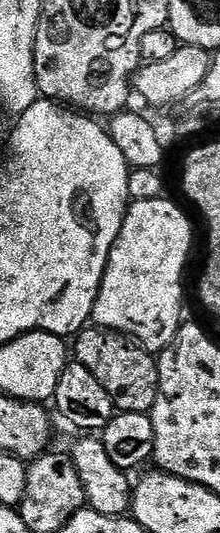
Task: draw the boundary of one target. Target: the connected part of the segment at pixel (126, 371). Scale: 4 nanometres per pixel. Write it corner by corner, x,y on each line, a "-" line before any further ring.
97,327
83,329
73,338
73,344
82,349
82,364
92,371
92,375
96,375
96,379
100,379
117,412
150,413
153,410
158,398
158,362
151,350
143,349
122,333

